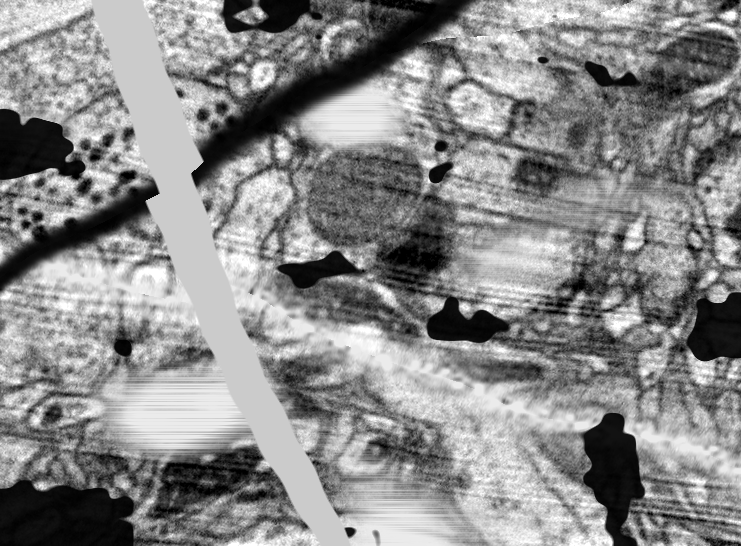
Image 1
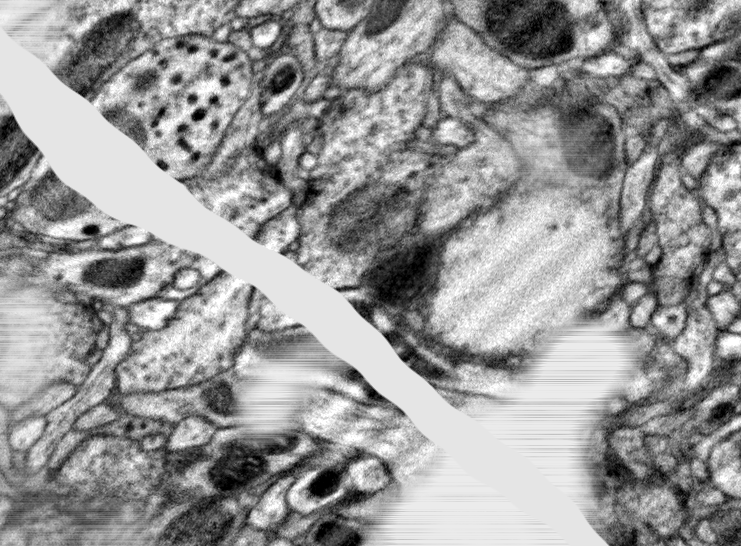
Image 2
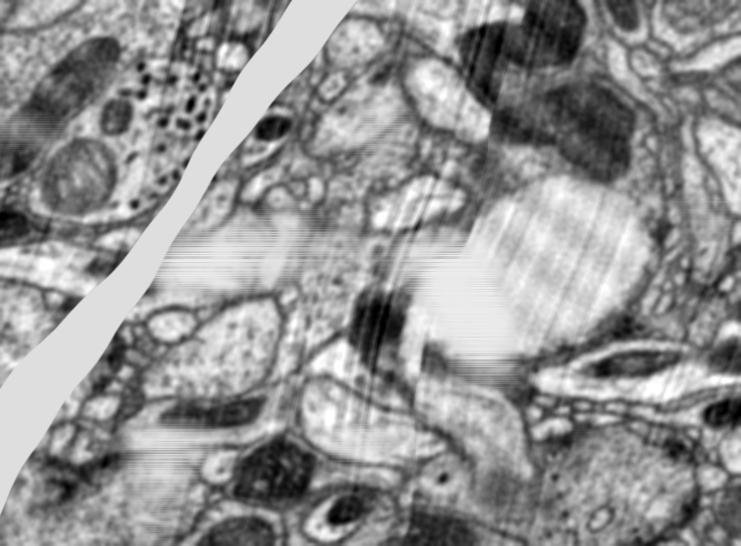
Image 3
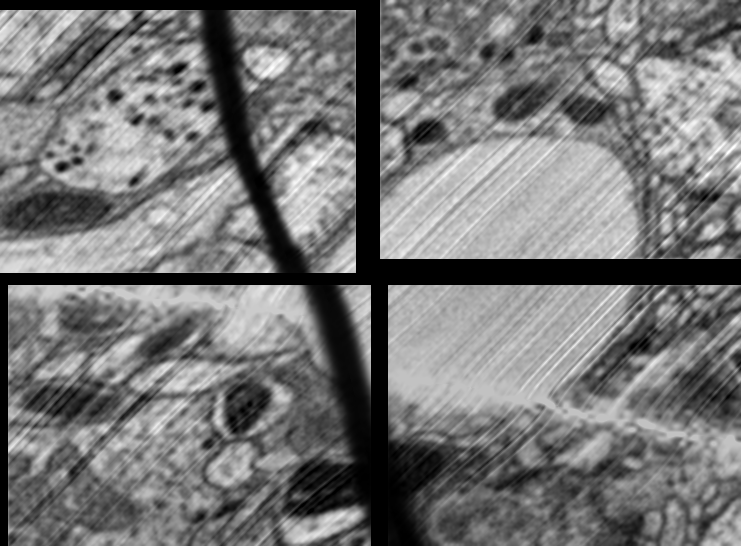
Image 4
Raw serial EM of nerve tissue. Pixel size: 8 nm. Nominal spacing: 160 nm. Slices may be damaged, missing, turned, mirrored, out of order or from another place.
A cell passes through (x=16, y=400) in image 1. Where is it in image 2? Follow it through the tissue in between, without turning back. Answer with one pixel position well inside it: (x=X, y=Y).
(x=55, y=395)

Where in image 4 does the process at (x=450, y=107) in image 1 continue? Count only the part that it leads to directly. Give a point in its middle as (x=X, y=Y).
(x=323, y=178)

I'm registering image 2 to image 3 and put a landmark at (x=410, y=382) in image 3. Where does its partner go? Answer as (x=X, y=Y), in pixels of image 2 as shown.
(x=417, y=342)

